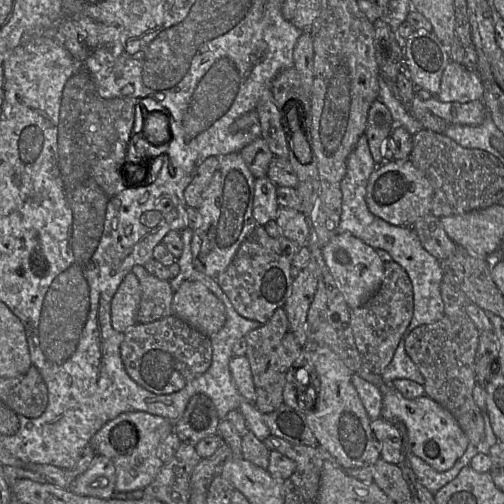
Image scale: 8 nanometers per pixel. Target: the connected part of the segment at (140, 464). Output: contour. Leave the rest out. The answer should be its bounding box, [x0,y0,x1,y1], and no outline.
[88,411,174,491]

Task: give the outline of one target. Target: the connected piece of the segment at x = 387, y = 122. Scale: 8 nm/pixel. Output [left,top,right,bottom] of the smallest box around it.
[366,100,392,164]

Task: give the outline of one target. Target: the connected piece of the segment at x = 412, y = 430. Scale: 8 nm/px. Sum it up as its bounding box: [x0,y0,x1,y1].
[378,382,470,471]

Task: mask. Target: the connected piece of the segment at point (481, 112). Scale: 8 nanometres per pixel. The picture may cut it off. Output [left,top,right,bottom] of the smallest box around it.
[423,96,487,125]

